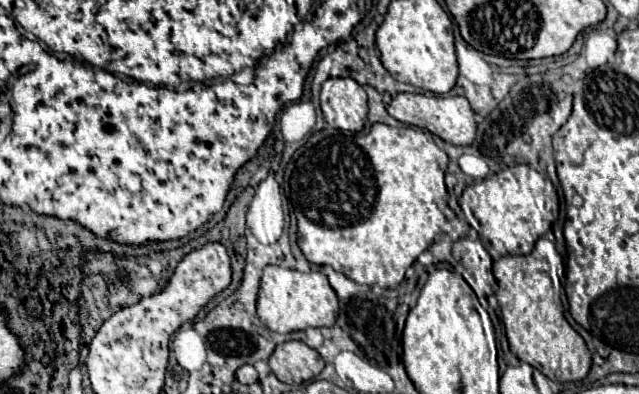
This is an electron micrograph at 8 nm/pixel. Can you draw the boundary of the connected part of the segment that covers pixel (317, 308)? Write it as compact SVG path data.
M266 266L258 294L258 318L264 326L276 332L294 332L306 328L334 326L338 316L338 296L332 290L328 276L322 272L298 272L282 266Z

